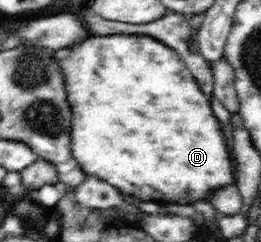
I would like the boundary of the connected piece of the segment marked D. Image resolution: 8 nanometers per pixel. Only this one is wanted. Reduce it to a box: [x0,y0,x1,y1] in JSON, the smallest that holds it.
[58,34,234,205]

